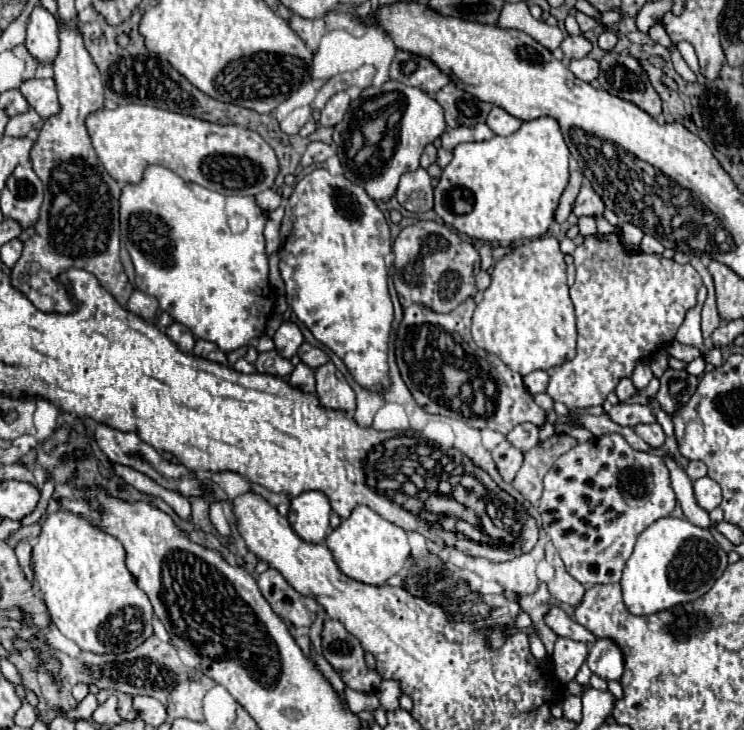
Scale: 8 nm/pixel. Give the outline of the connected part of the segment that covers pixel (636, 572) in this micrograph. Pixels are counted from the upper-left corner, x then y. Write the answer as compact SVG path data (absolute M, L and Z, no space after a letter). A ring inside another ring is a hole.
M660 518L650 524L634 546L622 572L622 596L632 614L656 614L678 604L694 602L706 594L728 566L728 554L720 548L716 538L688 520Z

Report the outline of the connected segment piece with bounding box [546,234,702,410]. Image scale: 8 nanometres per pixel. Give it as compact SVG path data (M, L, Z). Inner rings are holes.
M616 234L606 236L604 242L586 236L584 244L578 246L572 256L576 266L576 282L570 288L570 298L578 320L578 352L574 360L548 370L550 384L546 390L552 400L566 404L568 410L604 404L606 396L614 392L620 378L632 376L632 370L640 358L650 360L660 346L672 342L686 312L696 306L696 294L702 286L700 274L690 264L666 260L660 254L624 252Z

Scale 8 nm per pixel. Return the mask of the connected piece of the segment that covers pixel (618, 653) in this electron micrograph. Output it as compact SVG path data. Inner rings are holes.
M598 638L588 652L586 664L596 676L604 680L620 680L622 670L624 670L622 650L618 648L614 640Z

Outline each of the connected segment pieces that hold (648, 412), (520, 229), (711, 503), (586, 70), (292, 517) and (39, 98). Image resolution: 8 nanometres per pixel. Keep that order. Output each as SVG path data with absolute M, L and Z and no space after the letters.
M616 404L610 410L610 418L620 426L636 426L640 422L656 422L656 414L650 404Z
M536 118L530 122L522 122L520 130L512 136L494 136L486 142L466 142L454 148L452 162L444 168L442 178L434 190L434 210L436 214L460 234L470 238L478 238L484 242L520 242L540 238L548 232L554 222L554 210L558 208L558 198L562 190L566 190L566 182L570 178L568 160L570 150L562 138L560 126L554 118Z
M704 476L704 478L700 478L700 480L694 482L694 494L696 494L698 504L704 510L708 510L708 512L714 510L714 508L718 508L720 502L722 502L720 486L712 478L708 478L708 476Z
M588 56L582 60L572 60L570 72L584 82L592 82L598 78L598 62L594 58L588 58Z
M304 492L290 502L288 522L306 542L322 542L330 528L330 502L322 492Z
M26 80L22 82L20 92L44 120L58 114L60 102L54 80Z

